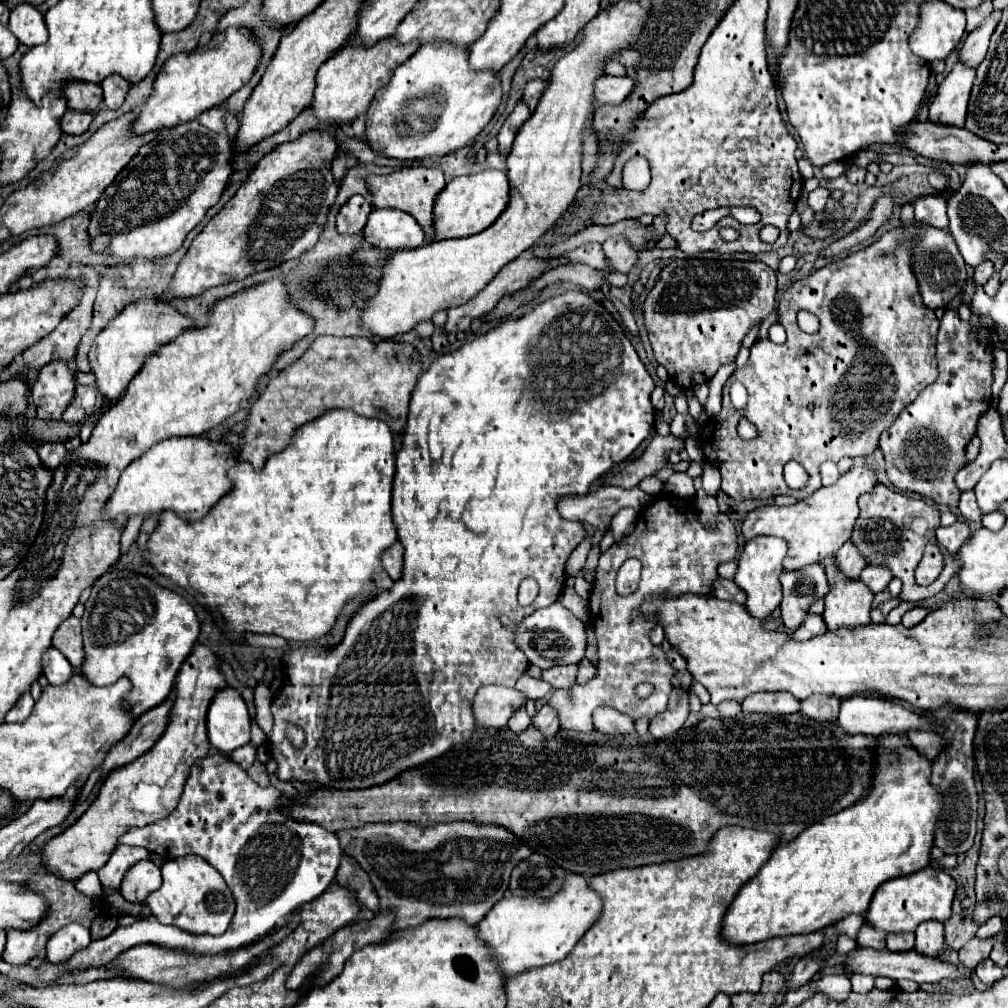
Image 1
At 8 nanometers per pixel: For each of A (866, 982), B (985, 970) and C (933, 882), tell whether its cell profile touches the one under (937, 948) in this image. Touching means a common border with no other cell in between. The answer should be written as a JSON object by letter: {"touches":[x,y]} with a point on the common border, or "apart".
{"A":"apart","B":"apart","C":{"touches":[928,920]}}

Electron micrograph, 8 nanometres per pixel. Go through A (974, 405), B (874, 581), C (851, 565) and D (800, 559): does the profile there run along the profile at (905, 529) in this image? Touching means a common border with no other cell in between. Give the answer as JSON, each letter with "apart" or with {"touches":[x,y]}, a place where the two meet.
{"A":{"touches":[917,496]},"B":{"touches":[882,566]},"C":{"touches":[858,551]},"D":{"touches":[853,526]}}

